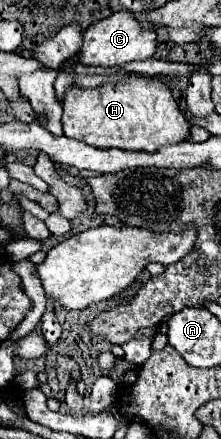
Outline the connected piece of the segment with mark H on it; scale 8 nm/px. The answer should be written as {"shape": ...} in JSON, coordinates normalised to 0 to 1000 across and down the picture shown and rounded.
{"shape":[[[588,178],[561,191],[471,191],[452,200],[371,205],[326,196],[290,219],[290,260],[281,287],[290,305],[335,319],[380,319],[434,337],[543,337],[579,346],[706,346],[724,328],[814,328],[860,314],[860,282],[805,246],[796,223],[724,182],[652,182],[652,178]]]}

